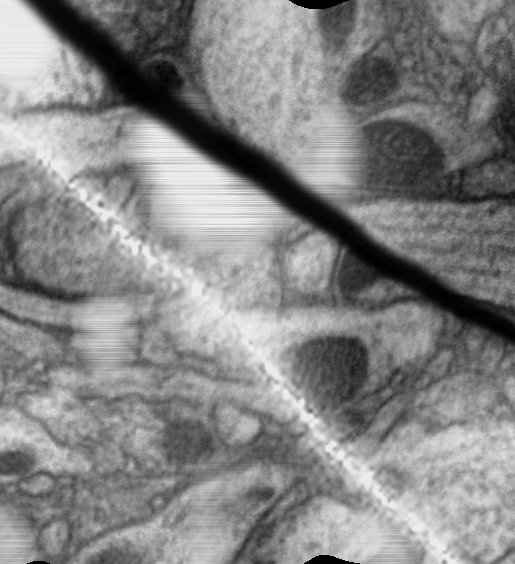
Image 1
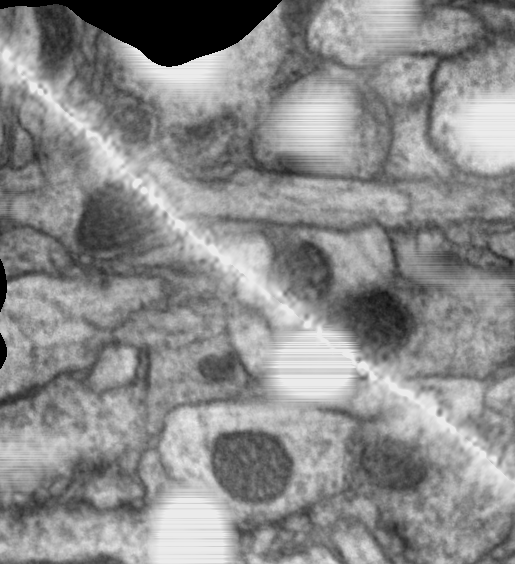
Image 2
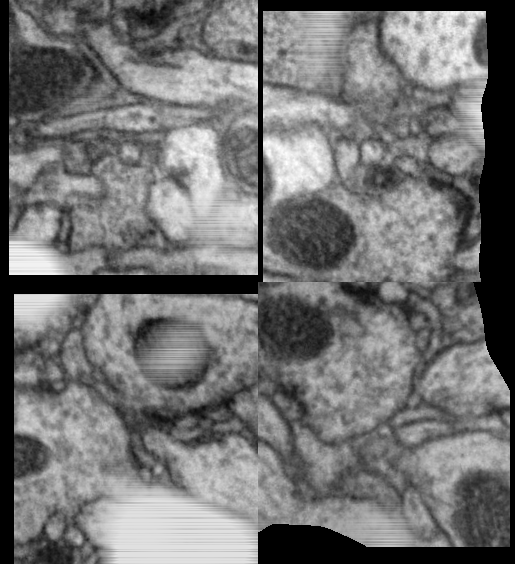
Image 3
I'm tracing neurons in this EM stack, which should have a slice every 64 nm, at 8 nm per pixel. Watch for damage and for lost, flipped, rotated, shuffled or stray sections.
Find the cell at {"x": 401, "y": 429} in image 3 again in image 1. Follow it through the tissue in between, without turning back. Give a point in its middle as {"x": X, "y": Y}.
{"x": 41, "y": 485}

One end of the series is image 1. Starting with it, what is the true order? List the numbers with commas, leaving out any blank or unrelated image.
1, 2, 3

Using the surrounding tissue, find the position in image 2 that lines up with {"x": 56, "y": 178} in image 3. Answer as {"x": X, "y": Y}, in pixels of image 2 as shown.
{"x": 133, "y": 315}

